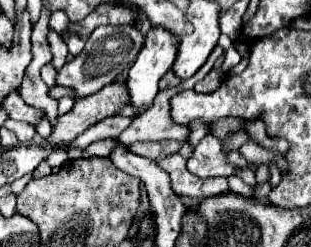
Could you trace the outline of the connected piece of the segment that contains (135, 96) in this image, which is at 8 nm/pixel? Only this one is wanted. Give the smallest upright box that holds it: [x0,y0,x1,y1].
[127,27,177,115]

